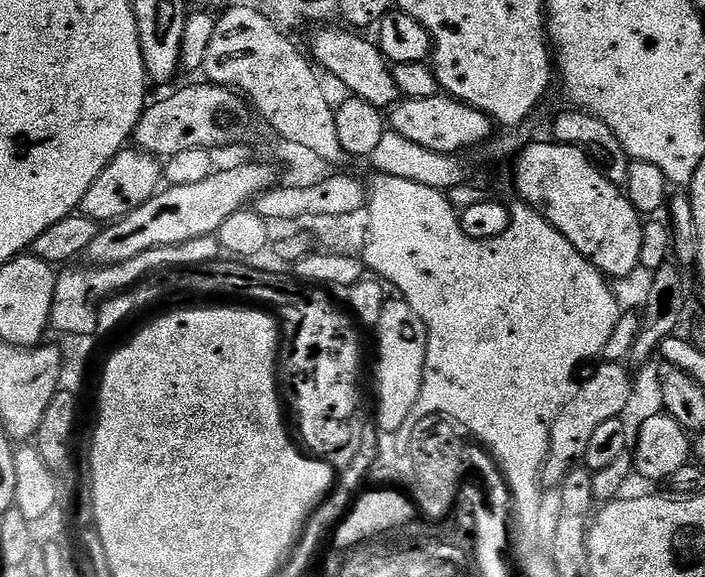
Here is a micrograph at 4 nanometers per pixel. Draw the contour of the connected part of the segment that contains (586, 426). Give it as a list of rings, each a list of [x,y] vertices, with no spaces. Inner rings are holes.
[[[604,362],[601,365],[601,368],[581,388],[579,385],[573,391],[568,403],[552,423],[552,447],[549,449],[545,468],[547,479],[556,480],[555,482],[563,481],[579,461],[576,459],[579,456],[581,459],[587,453],[590,438],[594,438],[594,430],[598,430],[602,422],[619,416],[630,399],[634,389],[633,373],[628,373],[623,363]]]

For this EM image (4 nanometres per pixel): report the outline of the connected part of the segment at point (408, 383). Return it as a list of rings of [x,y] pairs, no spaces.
[[[402,298],[389,299],[388,303],[379,309],[378,316],[380,316],[380,361],[376,364],[376,396],[380,401],[376,404],[374,419],[379,425],[381,433],[387,434],[387,432],[390,432],[390,434],[396,434],[401,427],[409,423],[410,410],[414,410],[414,402],[418,402],[418,394],[424,385],[424,367],[426,366],[426,350],[428,349],[428,328],[424,325],[424,320],[418,318],[418,314]]]

